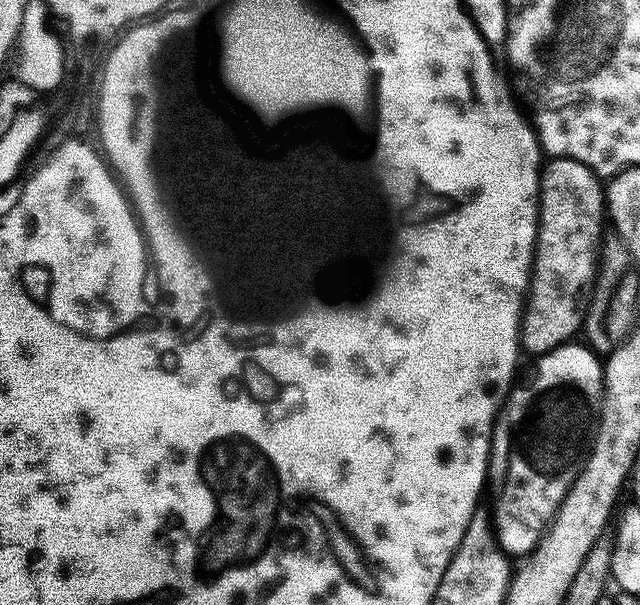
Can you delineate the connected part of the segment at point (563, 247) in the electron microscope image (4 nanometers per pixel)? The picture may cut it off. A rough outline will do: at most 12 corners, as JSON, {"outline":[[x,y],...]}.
{"outline":[[552,158],[540,173],[520,347],[581,331],[606,220],[601,177]]}

